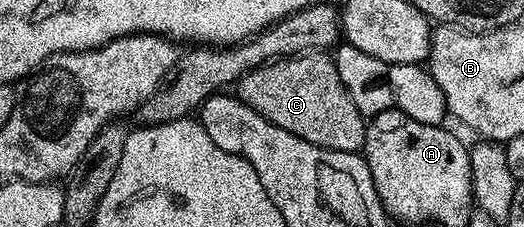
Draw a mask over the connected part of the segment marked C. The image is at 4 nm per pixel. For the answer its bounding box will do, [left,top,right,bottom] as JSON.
[237,52,367,153]

